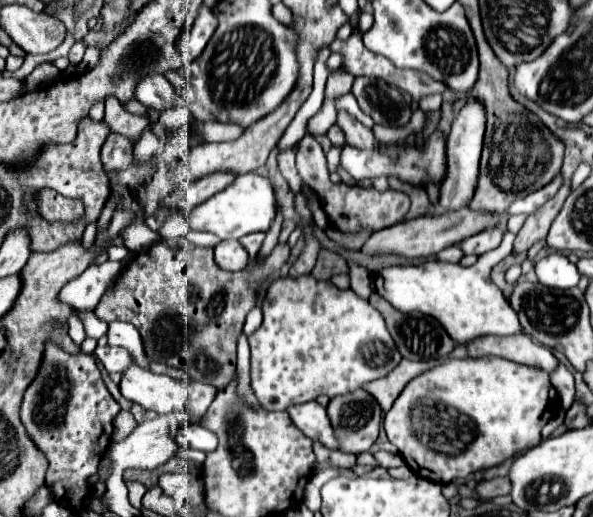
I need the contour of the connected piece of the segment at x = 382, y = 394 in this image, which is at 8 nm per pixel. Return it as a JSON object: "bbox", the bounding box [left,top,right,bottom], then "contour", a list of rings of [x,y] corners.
{"bbox":[364,360,440,412],"contour":[[[402,360],[386,378],[380,378],[376,382],[368,382],[364,388],[366,392],[374,394],[374,398],[378,400],[378,404],[382,406],[384,412],[390,410],[390,406],[394,404],[394,400],[398,398],[398,394],[404,390],[404,386],[420,376],[422,372],[438,366],[440,360],[434,360],[434,362],[410,362],[410,360]]]}

